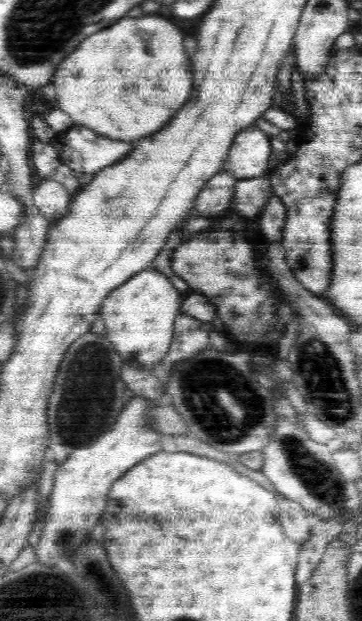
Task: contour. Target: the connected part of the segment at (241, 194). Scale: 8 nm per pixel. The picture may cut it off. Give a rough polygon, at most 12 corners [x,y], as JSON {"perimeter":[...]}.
{"perimeter":[[265,175],[237,180],[232,209],[259,215],[274,195]]}

